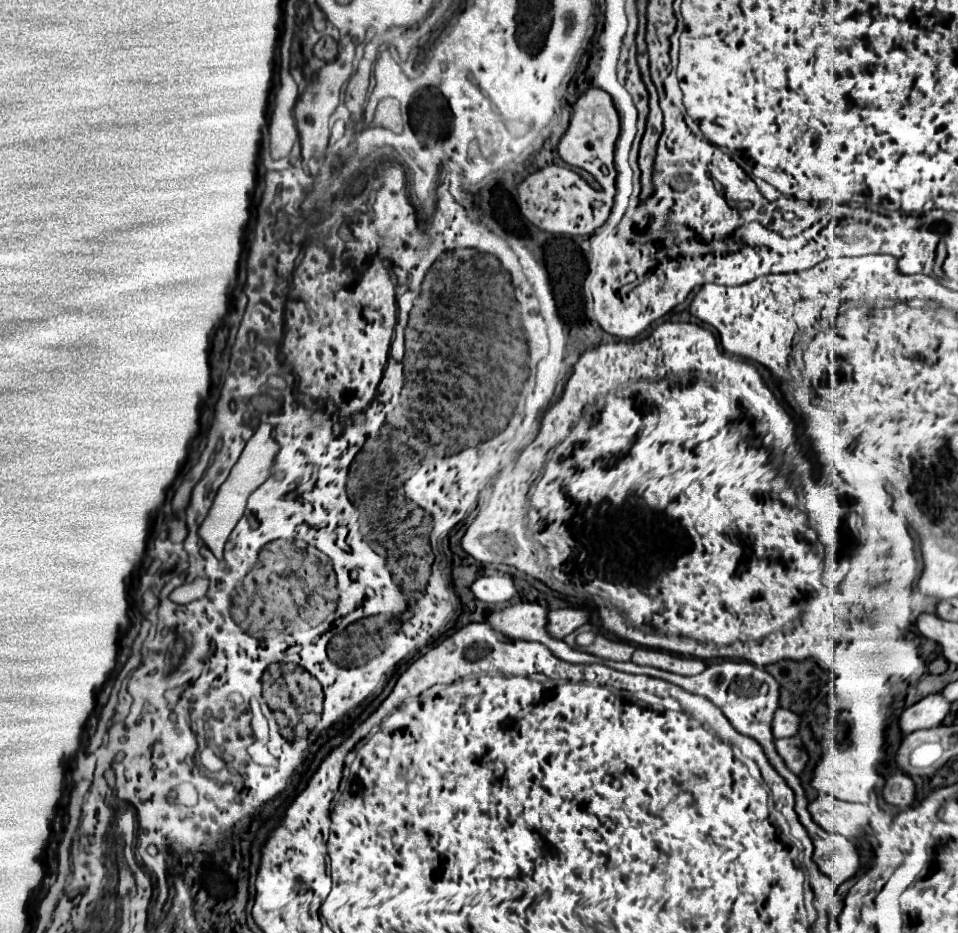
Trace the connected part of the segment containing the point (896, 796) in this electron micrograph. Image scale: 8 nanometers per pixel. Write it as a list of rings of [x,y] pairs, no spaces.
[[[894,774],[886,780],[886,786],[882,790],[882,796],[888,804],[908,808],[914,802],[914,782],[908,774]]]

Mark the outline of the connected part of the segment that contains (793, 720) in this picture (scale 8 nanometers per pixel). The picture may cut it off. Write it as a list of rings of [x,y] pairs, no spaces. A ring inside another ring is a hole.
[[[780,708],[780,712],[776,712],[776,720],[772,722],[772,732],[776,732],[776,738],[792,738],[798,734],[802,724],[802,718],[790,710]]]

